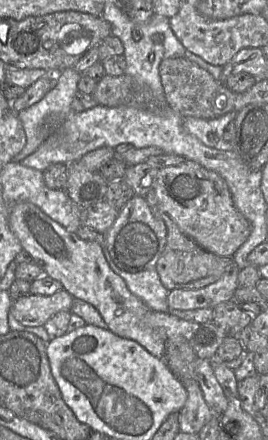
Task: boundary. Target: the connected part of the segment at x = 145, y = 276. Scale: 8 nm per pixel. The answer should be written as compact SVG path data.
M105 245L103 246L103 253L110 268L125 281L132 294L141 299L150 310L168 313L167 297L169 290L162 284L156 268L129 273L116 266Z

